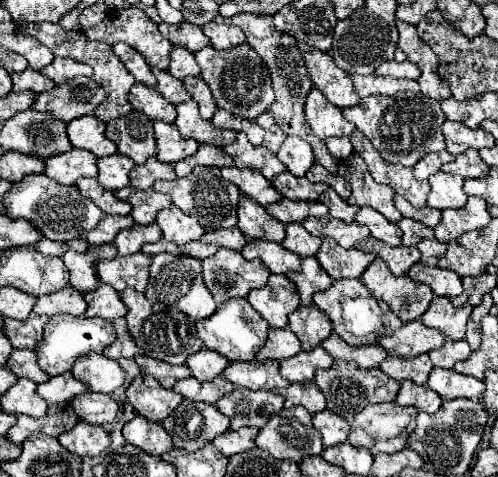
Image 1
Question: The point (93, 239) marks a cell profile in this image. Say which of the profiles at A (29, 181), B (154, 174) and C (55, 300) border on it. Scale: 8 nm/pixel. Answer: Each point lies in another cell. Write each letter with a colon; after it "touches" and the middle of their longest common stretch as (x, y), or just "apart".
A: touches (92, 228)
B: apart
C: apart

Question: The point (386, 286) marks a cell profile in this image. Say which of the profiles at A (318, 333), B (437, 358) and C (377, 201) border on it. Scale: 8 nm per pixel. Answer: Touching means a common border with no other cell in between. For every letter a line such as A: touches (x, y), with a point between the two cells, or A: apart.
A: apart
B: apart
C: apart

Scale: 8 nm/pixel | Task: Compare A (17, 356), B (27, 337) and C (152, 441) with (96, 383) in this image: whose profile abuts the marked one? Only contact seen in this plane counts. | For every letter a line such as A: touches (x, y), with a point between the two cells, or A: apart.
A: apart
B: apart
C: apart

